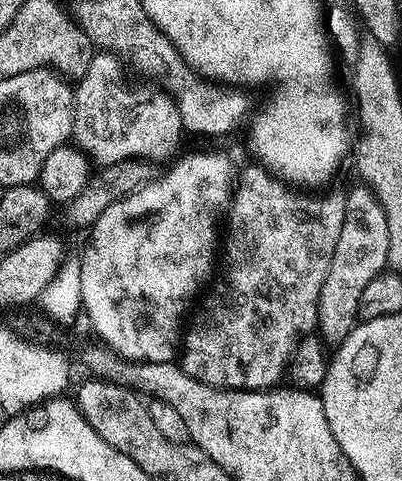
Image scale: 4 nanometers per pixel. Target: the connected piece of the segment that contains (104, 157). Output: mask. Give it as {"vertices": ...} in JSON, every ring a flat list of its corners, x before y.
{"vertices":[[91,54,88,69,73,88,74,116,70,129,73,146,99,168,125,159,140,159,154,165,173,160,174,150,184,138,182,118,174,100,162,89,154,99,141,99,122,84,122,71,123,64,113,55]]}

